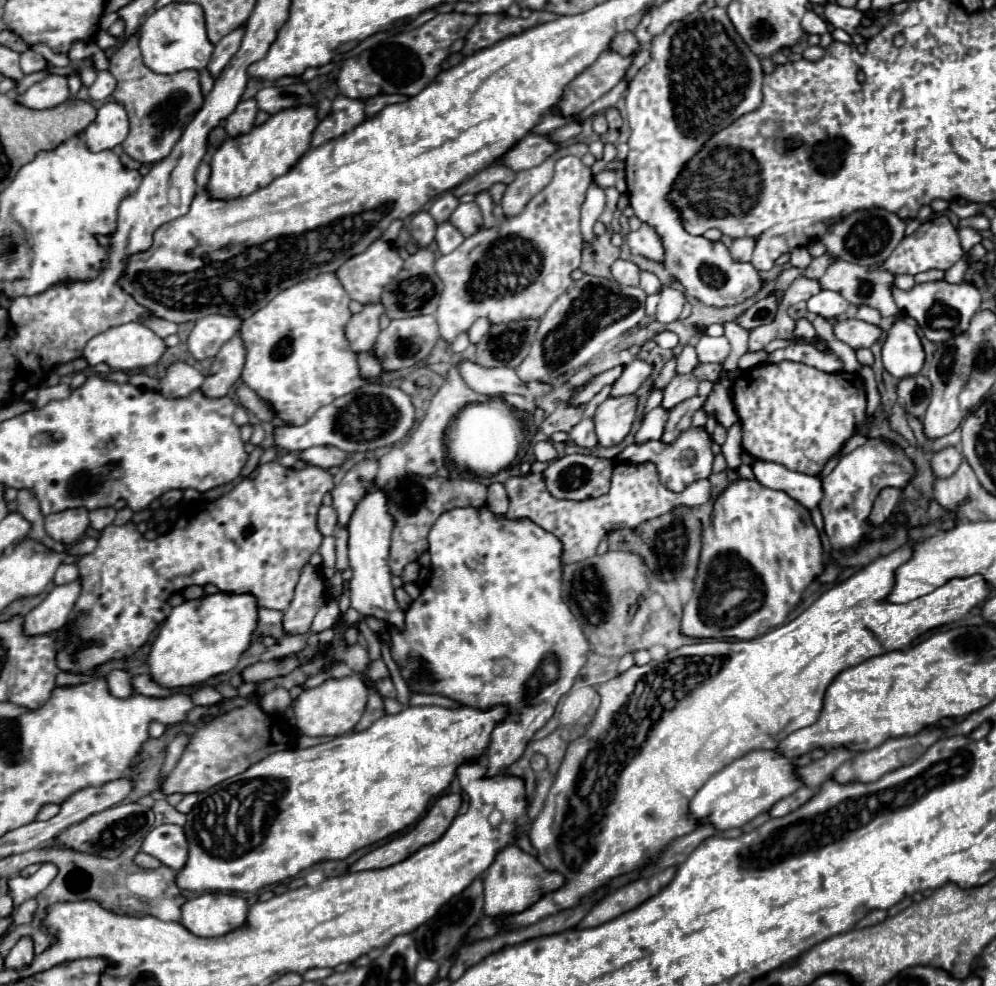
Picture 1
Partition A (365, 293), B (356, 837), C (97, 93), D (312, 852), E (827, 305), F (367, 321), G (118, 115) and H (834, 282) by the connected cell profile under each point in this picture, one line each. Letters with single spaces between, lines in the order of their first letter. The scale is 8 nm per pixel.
A
B D
C
E
F
G
H

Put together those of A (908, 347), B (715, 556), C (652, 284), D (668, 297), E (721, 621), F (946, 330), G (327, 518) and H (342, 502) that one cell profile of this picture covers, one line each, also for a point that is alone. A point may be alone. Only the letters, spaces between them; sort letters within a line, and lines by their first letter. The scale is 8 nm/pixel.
A
B E
C
D
F
G
H

